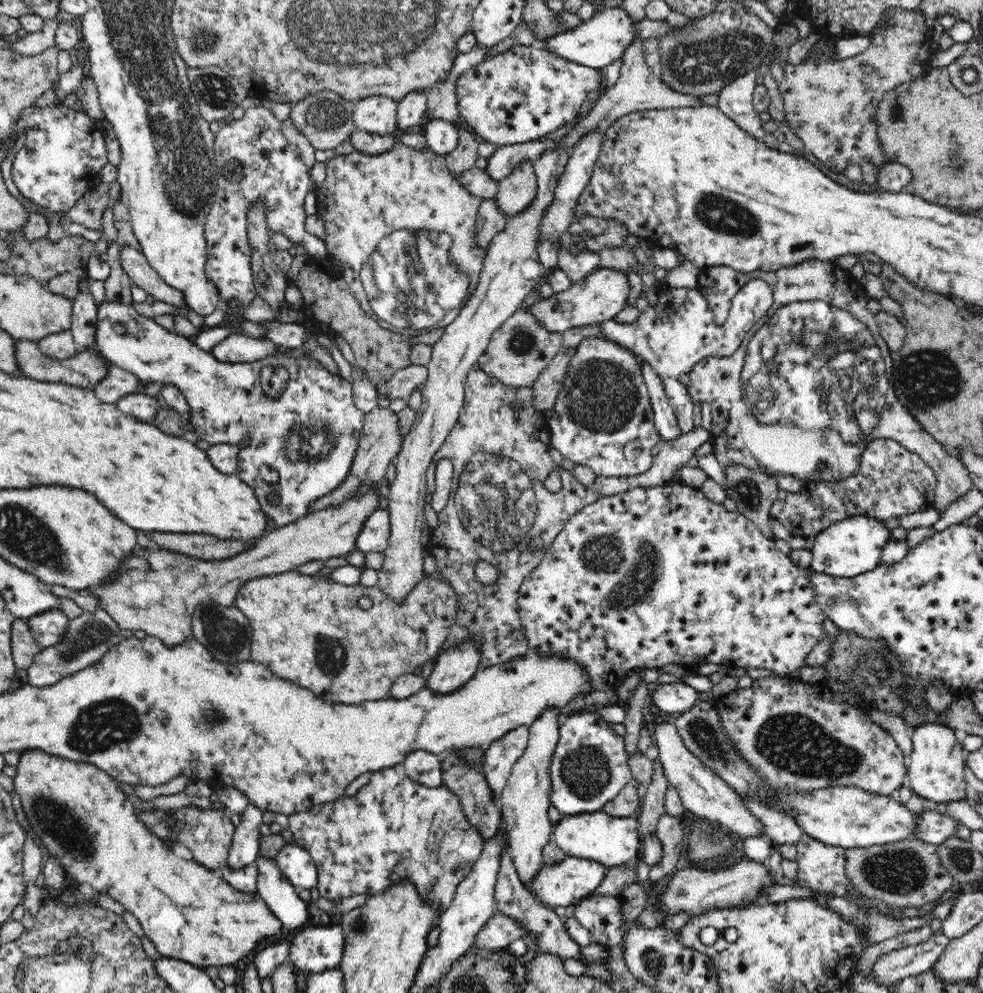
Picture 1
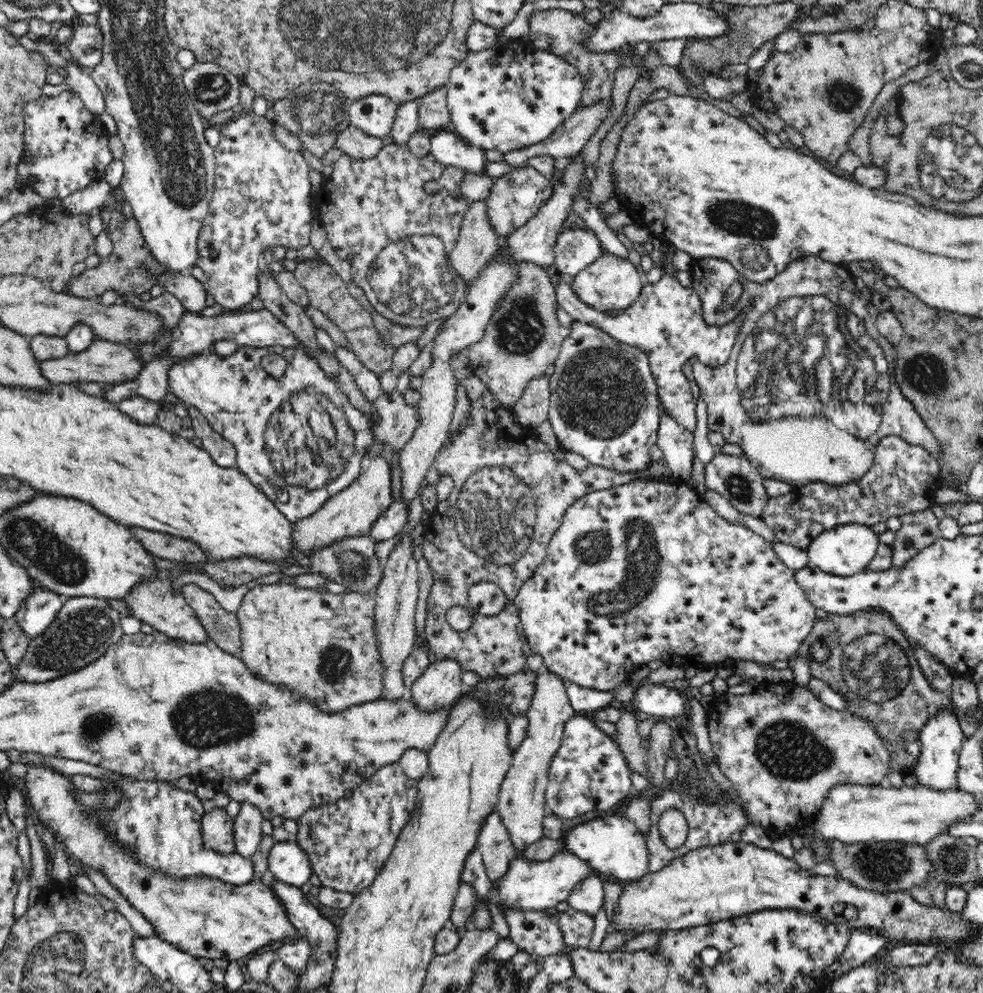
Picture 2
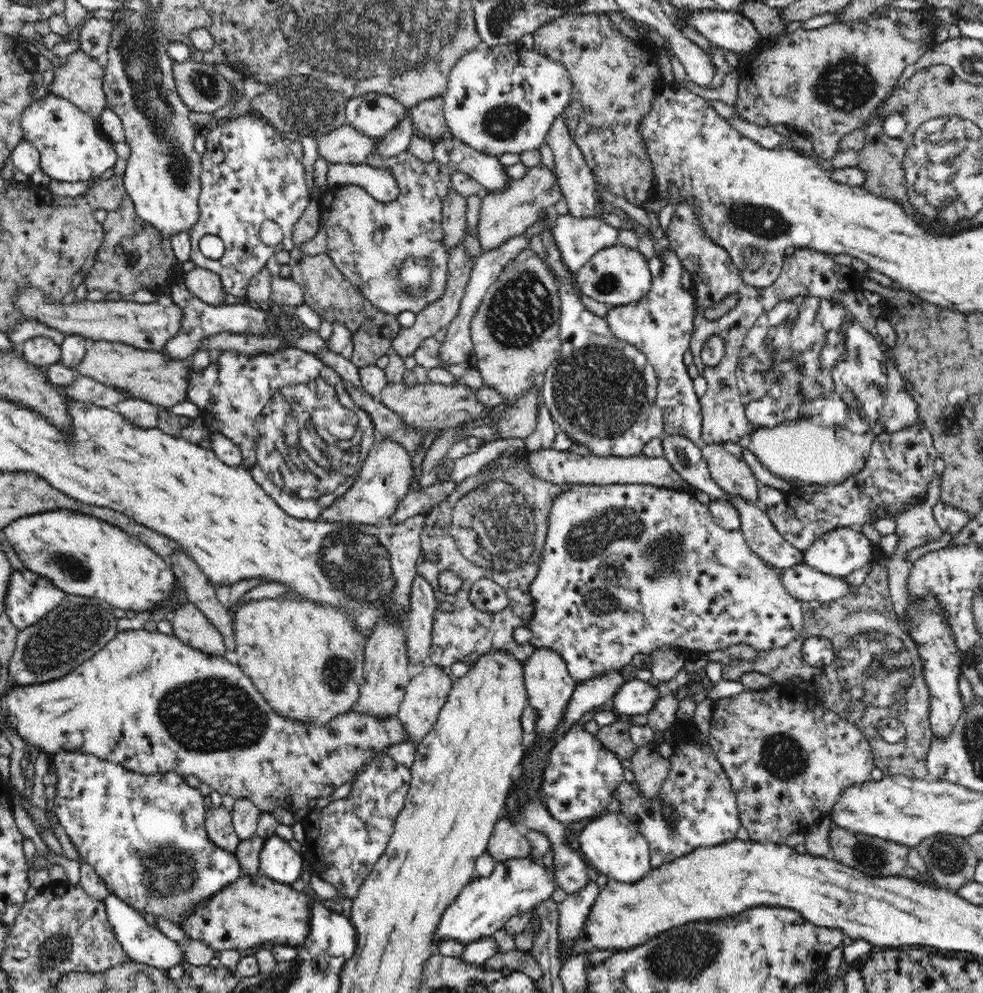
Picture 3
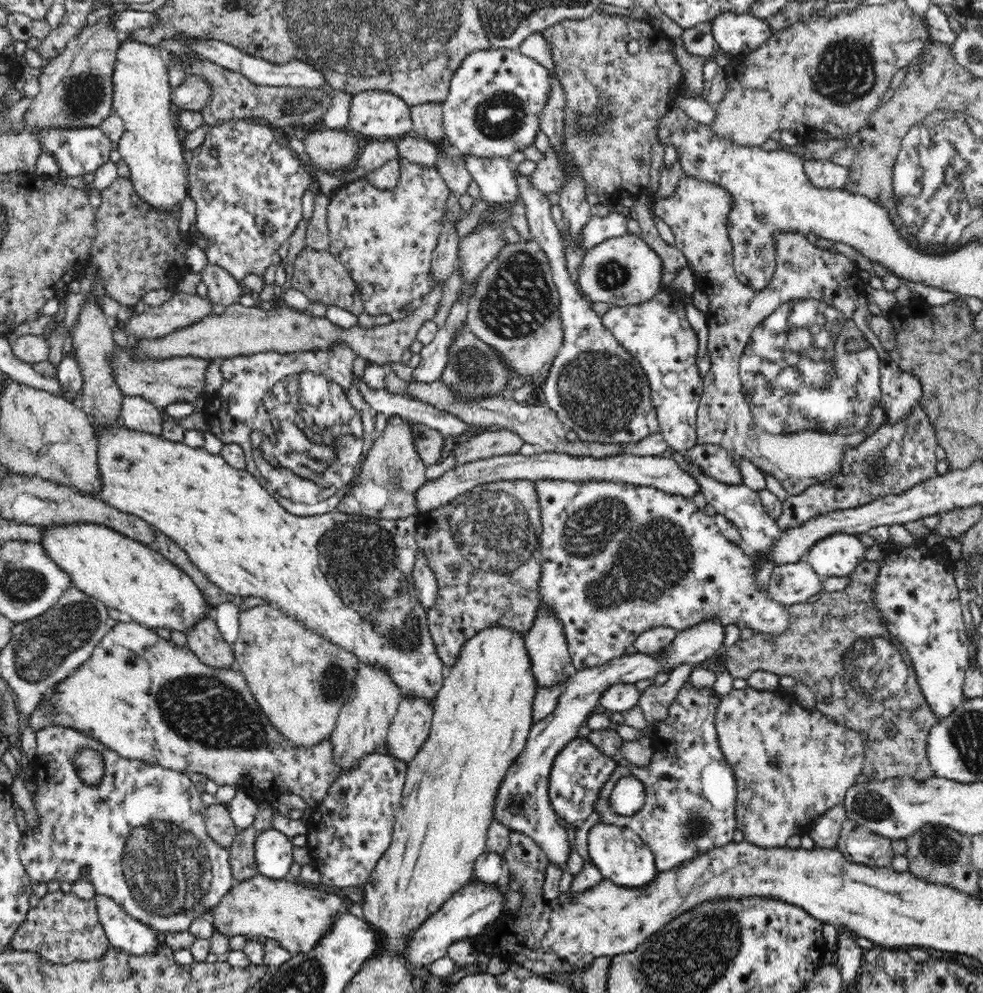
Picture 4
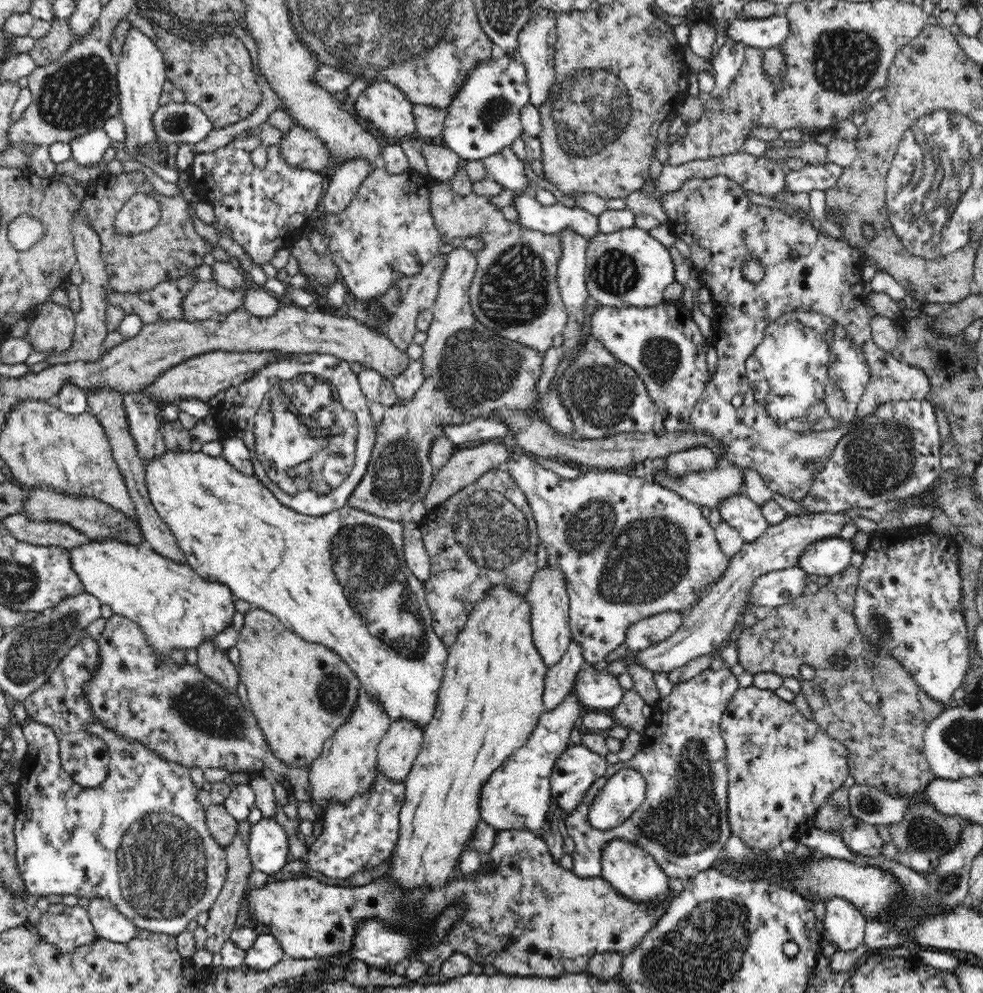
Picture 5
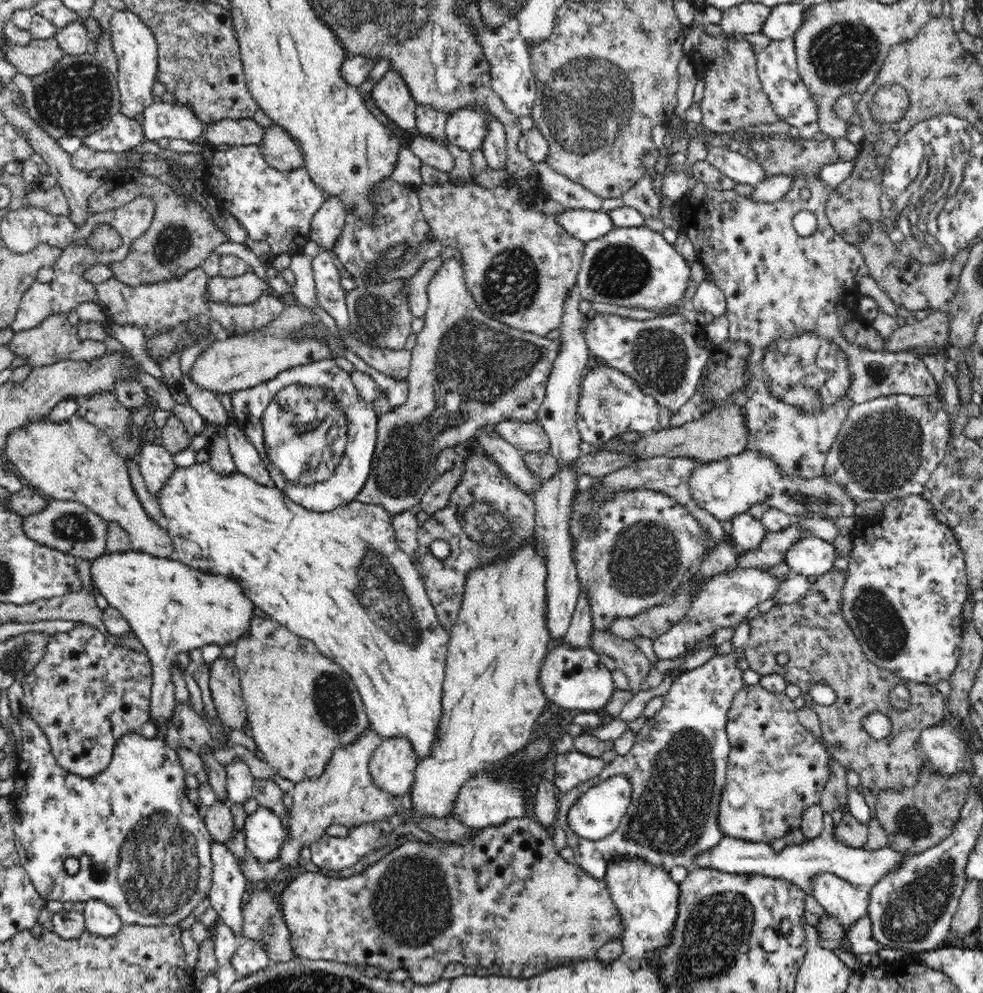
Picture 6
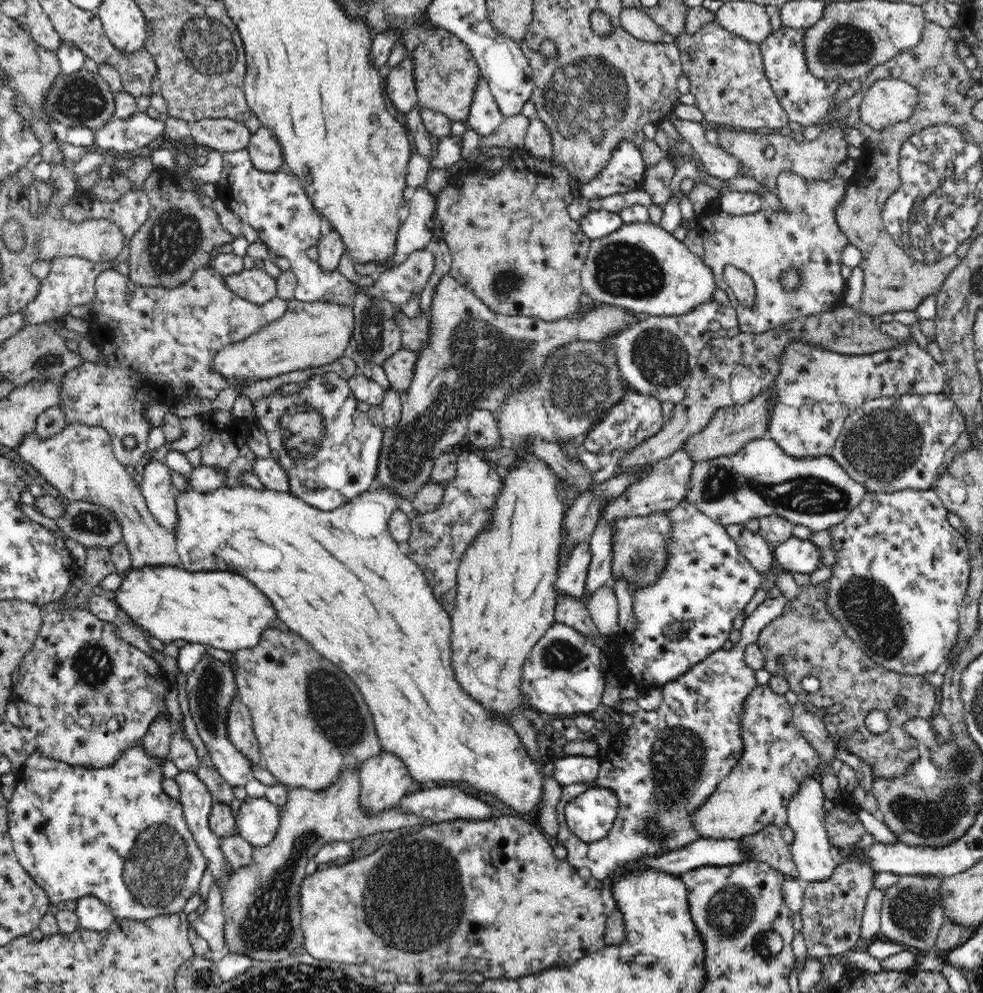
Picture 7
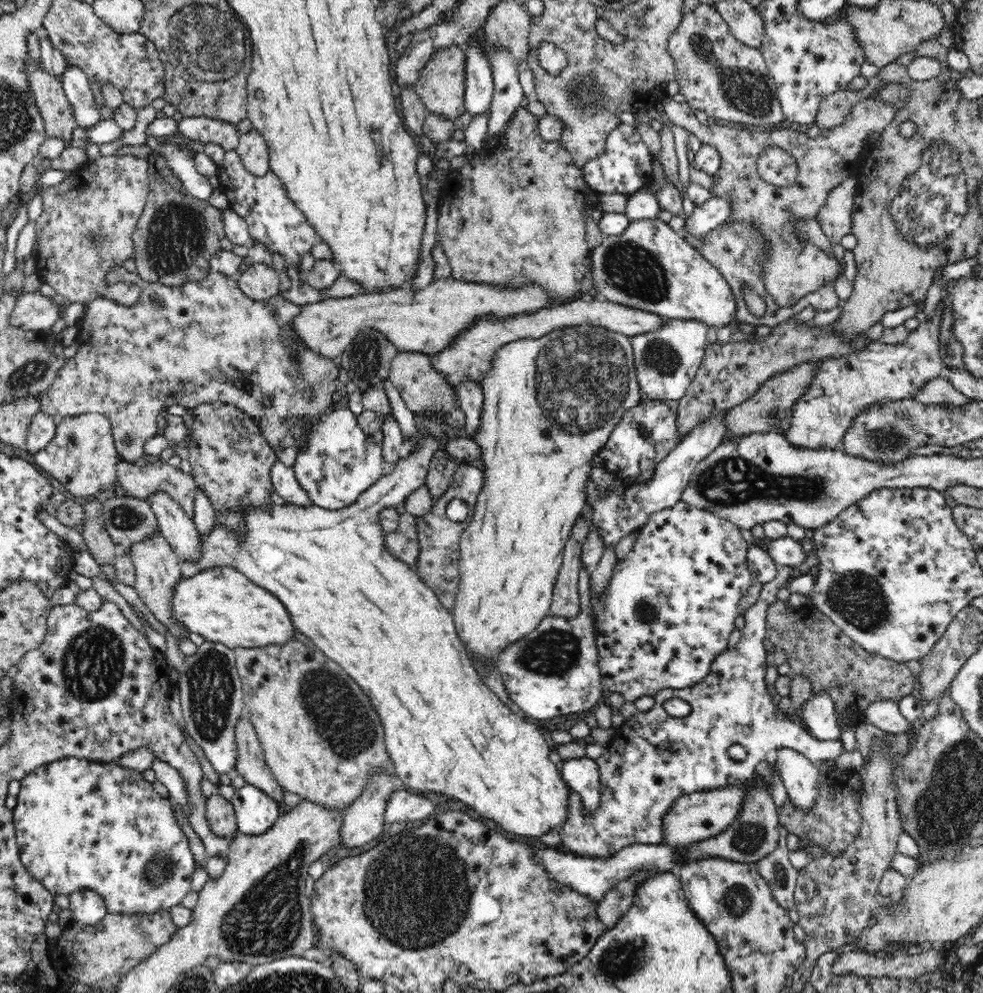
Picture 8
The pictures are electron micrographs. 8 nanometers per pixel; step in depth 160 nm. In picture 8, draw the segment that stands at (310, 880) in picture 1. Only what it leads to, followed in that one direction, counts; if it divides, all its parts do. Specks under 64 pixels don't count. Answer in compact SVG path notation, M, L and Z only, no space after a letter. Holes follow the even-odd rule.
M251 784L236 791L231 803L236 811L238 832L242 835L260 836L270 830L279 817L279 801Z

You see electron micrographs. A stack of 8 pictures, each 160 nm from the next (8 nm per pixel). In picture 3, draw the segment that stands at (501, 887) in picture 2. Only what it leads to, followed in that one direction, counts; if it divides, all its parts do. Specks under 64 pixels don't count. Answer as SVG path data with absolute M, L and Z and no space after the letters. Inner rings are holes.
M531 857L497 861L490 876L475 875L445 910L438 934L434 934L434 945L443 939L452 939L467 946L480 938L492 937L497 930L504 928L511 916L528 912L543 900L551 898L558 886L555 866L536 863Z

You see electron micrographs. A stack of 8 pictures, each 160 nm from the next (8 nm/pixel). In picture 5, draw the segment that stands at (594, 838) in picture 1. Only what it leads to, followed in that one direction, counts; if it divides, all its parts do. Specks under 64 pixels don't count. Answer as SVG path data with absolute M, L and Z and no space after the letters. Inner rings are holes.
M614 838L602 846L600 860L601 877L626 898L634 902L645 902L645 904L660 902L662 898L666 898L669 888L668 875L664 873L656 859L642 847L621 838Z

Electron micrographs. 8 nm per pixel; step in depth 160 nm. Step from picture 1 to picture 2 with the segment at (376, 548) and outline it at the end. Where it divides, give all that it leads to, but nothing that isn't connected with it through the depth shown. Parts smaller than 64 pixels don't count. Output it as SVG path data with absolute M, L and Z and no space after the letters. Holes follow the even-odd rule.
M393 502L384 510L384 515L372 524L368 536L376 543L394 539L403 530L409 518L408 509L404 506L403 502Z

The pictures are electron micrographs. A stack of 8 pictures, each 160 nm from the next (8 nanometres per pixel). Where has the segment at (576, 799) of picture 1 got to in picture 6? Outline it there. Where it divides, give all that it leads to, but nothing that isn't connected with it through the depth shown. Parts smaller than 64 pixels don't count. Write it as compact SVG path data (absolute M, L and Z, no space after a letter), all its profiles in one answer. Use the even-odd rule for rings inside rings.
M575 749L555 756L554 786L558 794L567 793L583 782L597 777L607 764L600 757L584 754ZM625 774L610 777L603 783L590 787L575 803L568 813L570 828L588 840L606 838L612 834L621 823L622 817L627 813L631 805L632 783Z

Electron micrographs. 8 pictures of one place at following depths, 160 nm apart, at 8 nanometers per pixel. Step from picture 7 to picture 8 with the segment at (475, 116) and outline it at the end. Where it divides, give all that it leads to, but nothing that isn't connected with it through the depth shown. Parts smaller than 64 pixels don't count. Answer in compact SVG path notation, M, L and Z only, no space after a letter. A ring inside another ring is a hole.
M465 45L465 111L474 116L490 116L492 112L493 80L487 56Z

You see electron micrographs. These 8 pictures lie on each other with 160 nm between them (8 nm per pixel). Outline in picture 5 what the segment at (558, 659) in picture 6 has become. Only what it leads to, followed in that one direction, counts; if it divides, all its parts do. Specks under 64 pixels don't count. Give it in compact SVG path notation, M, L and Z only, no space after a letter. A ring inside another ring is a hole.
M599 665L581 668L575 678L575 690L583 706L593 710L616 708L622 702L625 691L618 683L618 678Z

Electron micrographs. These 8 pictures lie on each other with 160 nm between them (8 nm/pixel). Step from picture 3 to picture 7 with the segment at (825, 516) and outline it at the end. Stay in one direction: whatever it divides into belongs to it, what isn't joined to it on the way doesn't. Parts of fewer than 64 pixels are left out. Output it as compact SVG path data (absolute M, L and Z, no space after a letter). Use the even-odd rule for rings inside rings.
M942 392L938 394L894 394L877 398L854 408L834 442L830 458L860 484L866 493L894 494L900 490L930 490L945 460L945 453L966 432L964 417L956 404Z

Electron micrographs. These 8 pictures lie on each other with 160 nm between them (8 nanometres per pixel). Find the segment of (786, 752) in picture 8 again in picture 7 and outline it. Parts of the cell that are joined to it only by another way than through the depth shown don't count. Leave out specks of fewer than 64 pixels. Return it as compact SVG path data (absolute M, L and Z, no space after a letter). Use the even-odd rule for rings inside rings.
M812 777L802 781L795 794L795 799L789 802L787 822L795 832L794 841L790 845L793 861L796 863L799 878L802 883L815 883L829 879L839 862L832 858L830 839L825 827L826 814L822 809L824 794L820 787L819 778Z

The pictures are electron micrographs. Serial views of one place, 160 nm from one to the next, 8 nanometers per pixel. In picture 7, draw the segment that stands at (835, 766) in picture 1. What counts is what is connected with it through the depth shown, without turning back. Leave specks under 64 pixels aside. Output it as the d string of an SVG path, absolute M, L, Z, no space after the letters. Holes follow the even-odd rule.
M768 684L757 685L746 694L738 727L742 740L740 760L693 816L693 826L702 838L743 839L768 825L786 827L787 806L795 799L802 781L822 774L818 770L821 762L818 751L793 723L792 704L787 703L784 695L773 692Z

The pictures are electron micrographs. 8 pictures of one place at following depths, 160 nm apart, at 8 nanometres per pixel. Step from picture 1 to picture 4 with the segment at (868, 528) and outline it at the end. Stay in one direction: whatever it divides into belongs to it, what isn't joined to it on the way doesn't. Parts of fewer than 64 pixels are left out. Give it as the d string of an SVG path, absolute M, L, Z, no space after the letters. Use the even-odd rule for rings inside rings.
M834 534L811 546L806 562L822 579L830 576L849 576L866 560L867 549L856 535Z

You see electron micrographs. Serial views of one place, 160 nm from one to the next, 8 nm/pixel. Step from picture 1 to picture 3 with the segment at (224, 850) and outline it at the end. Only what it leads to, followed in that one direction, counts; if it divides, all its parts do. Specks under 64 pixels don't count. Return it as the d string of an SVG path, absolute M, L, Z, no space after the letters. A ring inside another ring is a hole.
M223 805L208 808L205 814L205 829L210 841L218 848L234 854L240 839L233 827L231 811Z

